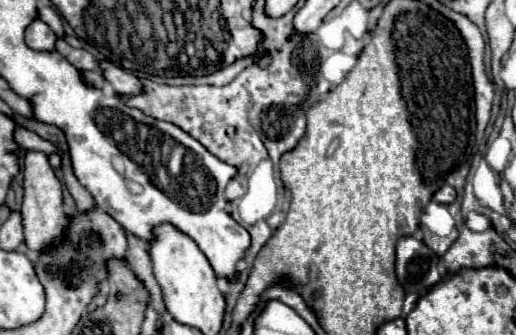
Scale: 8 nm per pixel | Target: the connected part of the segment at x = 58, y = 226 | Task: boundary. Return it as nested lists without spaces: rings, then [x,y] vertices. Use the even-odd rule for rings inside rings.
[[[28,152],[24,158],[24,202],[22,202],[22,224],[26,246],[34,252],[56,242],[66,226],[66,214],[62,208],[62,190],[54,170],[43,152]]]

